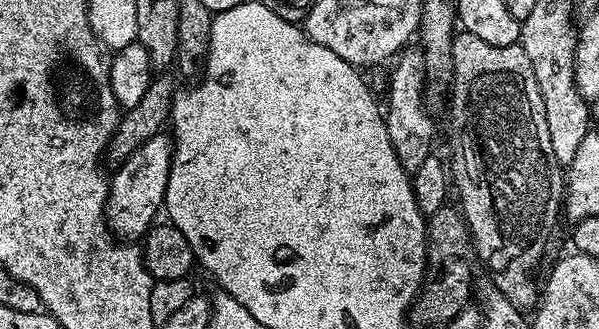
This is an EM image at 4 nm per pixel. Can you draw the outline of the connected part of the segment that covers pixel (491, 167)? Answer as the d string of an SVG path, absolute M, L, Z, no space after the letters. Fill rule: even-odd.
M461 31L454 36L451 47L451 74L453 73L453 94L449 97L449 157L447 156L447 173L451 178L452 188L461 196L459 208L465 217L465 224L468 226L471 245L474 250L481 253L489 253L489 269L493 272L491 284L511 303L516 309L529 311L539 299L539 285L533 282L533 272L545 253L545 236L549 228L559 217L559 208L563 203L563 177L553 159L551 151L551 131L547 127L547 115L543 107L543 95L539 91L539 83L535 79L535 71L531 67L531 59L527 59L527 51L523 51L520 43L508 45L507 47L491 47L491 43L483 43L483 39Z

